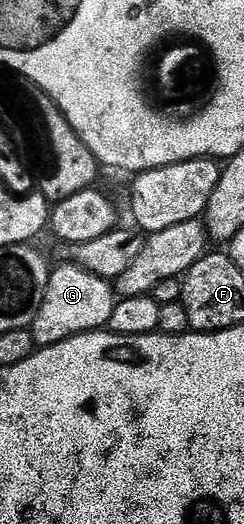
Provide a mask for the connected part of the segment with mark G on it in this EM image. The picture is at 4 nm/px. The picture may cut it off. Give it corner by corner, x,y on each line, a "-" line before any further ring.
74,262
66,263
60,268
52,267
49,286
45,290
45,302
41,302
41,310
30,326
39,348
60,344
86,332
106,329
109,318
113,318
117,292
112,281
103,280

